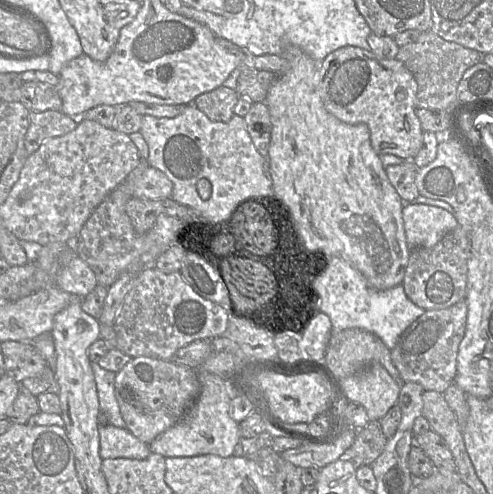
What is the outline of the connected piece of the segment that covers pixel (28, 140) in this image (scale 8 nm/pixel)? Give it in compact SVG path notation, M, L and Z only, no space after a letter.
M61 111L30 112L29 127L24 142L27 155L35 152L45 140L73 131L77 124L77 120Z

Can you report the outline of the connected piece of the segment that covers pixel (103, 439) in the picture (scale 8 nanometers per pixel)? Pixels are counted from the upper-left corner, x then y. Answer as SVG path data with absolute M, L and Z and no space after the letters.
M99 424L98 432L102 460L114 458L142 460L151 453L149 446L132 435L126 428Z

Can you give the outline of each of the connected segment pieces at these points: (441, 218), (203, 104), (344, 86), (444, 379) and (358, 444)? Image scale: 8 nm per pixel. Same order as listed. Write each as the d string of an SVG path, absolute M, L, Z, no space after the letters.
M404 203L402 214L410 249L434 246L458 226L453 214L427 204Z
M222 85L196 97L193 105L212 121L229 122L235 114L234 107L239 98L235 89Z
M345 46L329 53L319 63L319 94L325 109L347 124L364 123L370 131L372 148L378 155L392 154L404 160L413 160L422 146L423 129L416 115L417 83L402 62L382 59L372 51Z
M465 300L446 309L426 310L400 335L395 347L391 349L391 359L404 383L416 382L424 391L444 393L454 382L458 349L466 329L467 312Z
M370 421L359 429L353 444L340 457L352 462L356 469L362 465L370 465L383 452L388 438L384 435L380 421Z

